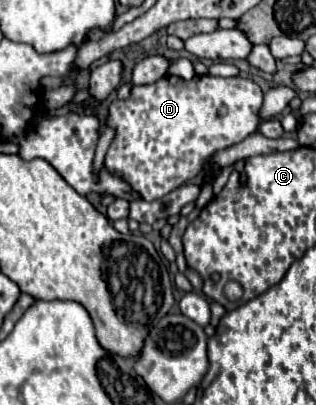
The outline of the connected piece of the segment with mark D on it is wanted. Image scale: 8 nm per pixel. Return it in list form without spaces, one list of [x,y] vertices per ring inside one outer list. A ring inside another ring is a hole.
[[[166,75],[150,85],[132,85],[130,97],[124,101],[112,101],[106,115],[106,125],[116,131],[110,149],[104,159],[108,173],[124,179],[132,191],[136,191],[144,201],[156,201],[184,185],[188,179],[196,179],[214,153],[232,147],[258,131],[258,111],[262,107],[260,87],[244,77],[216,77],[202,75],[186,81],[176,75]]]

